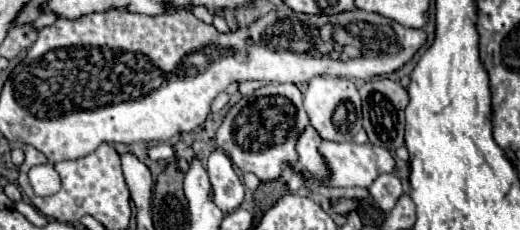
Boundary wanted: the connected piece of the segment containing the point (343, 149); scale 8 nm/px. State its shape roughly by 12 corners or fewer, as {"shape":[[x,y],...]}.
{"shape":[[322,142],[332,186],[370,188],[396,158],[370,142]]}

